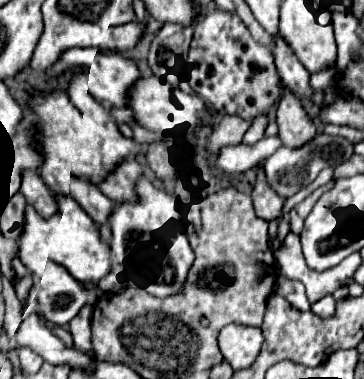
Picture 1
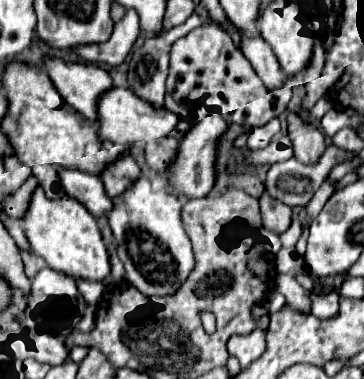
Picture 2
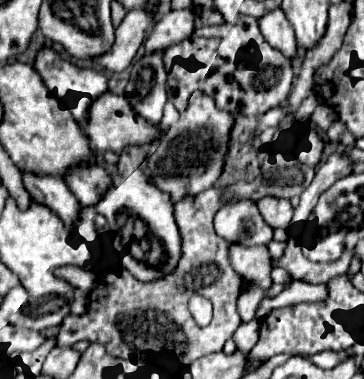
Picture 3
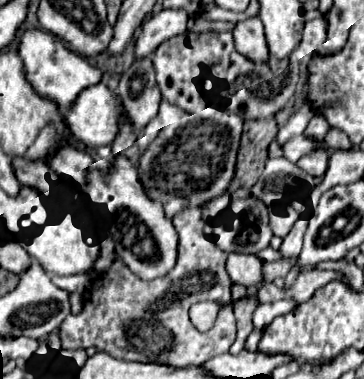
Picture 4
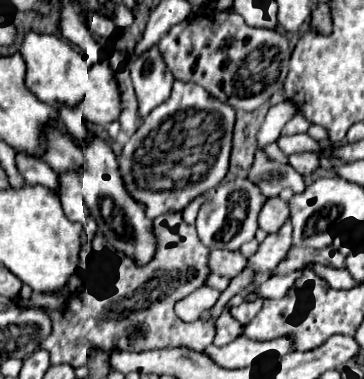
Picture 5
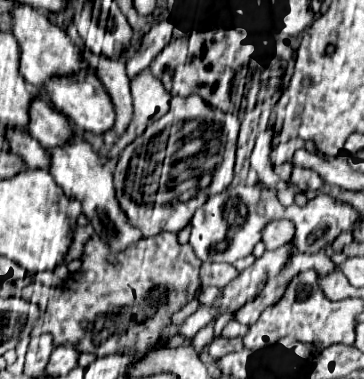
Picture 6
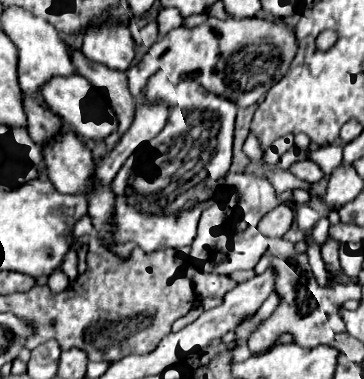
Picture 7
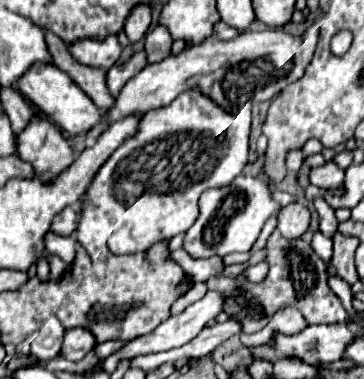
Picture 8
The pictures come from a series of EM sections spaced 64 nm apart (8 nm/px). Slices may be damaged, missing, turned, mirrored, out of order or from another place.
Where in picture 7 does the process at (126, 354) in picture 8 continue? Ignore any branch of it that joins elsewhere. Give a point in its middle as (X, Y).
(244, 301)

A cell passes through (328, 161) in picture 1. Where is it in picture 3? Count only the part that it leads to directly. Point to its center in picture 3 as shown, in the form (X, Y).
(283, 176)

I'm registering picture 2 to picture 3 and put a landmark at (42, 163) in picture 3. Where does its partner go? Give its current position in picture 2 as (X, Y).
(39, 154)

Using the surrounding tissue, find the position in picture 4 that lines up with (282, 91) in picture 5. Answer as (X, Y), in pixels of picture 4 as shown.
(295, 97)

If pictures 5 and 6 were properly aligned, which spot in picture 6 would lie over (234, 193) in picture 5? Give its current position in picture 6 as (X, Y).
(234, 206)

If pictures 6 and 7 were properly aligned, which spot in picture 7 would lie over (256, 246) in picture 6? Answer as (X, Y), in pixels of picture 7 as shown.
(262, 256)

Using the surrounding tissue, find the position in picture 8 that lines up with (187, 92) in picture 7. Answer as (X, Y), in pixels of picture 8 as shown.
(185, 110)

